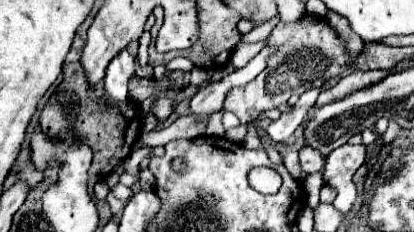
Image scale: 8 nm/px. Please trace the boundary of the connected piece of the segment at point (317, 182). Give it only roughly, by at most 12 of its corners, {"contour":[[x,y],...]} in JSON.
{"contour":[[323,174],[307,176],[303,180],[307,204],[319,206],[319,190],[323,186]]}

